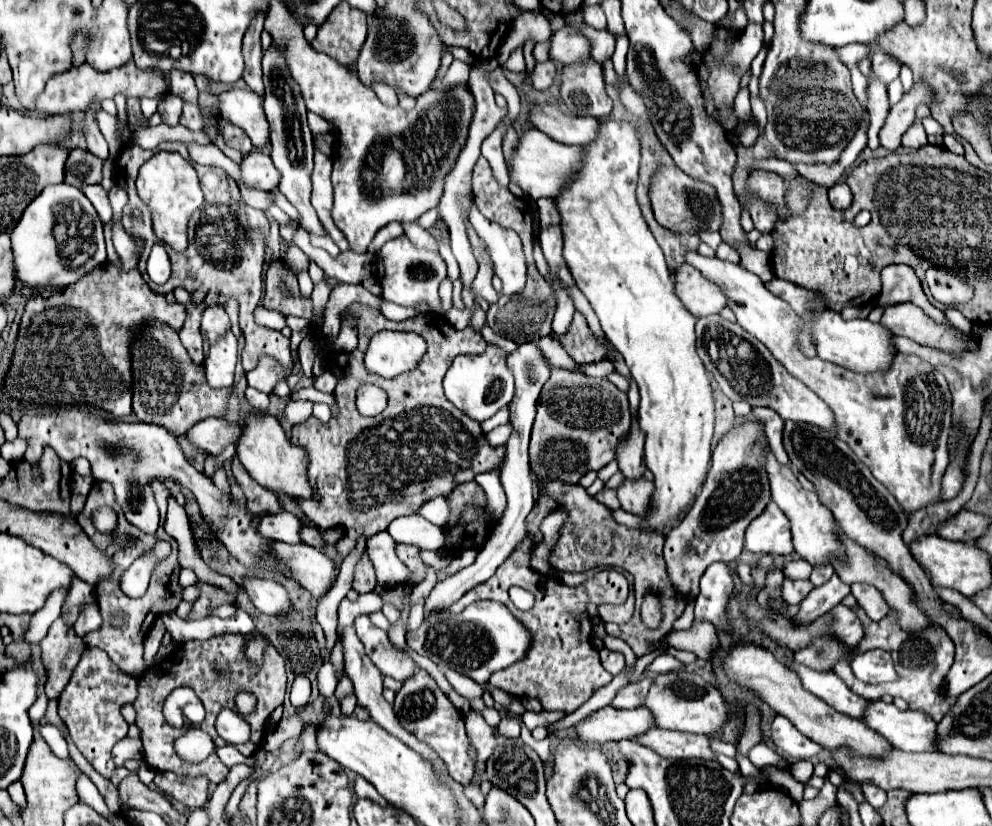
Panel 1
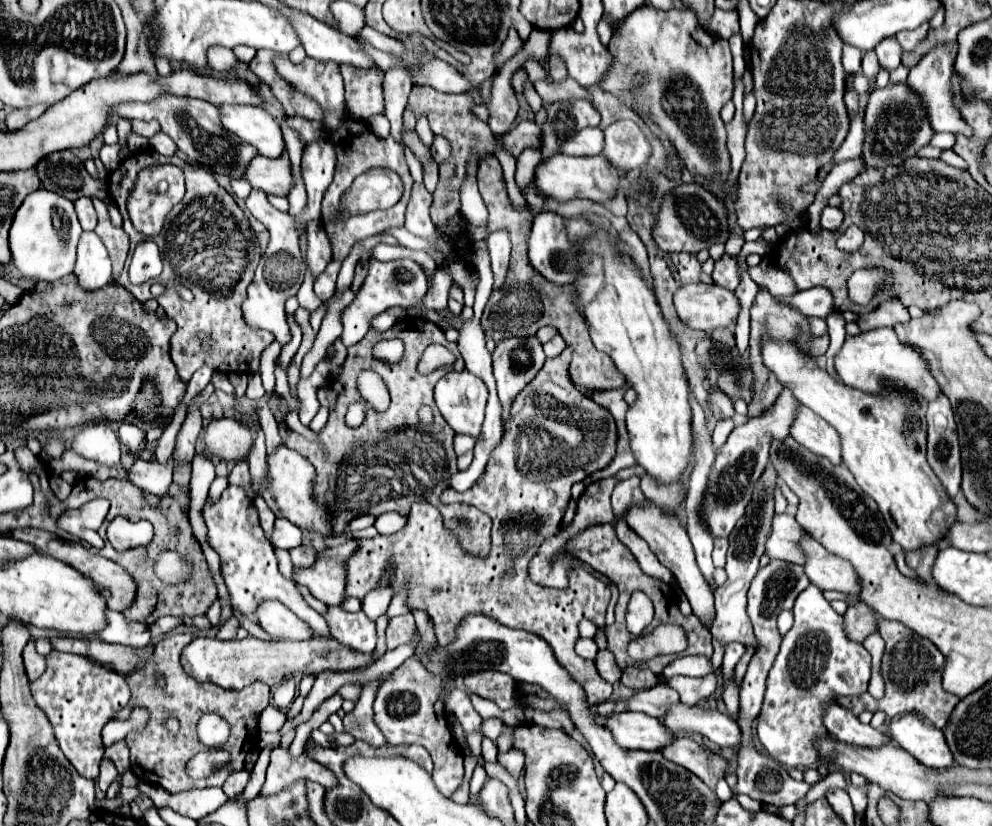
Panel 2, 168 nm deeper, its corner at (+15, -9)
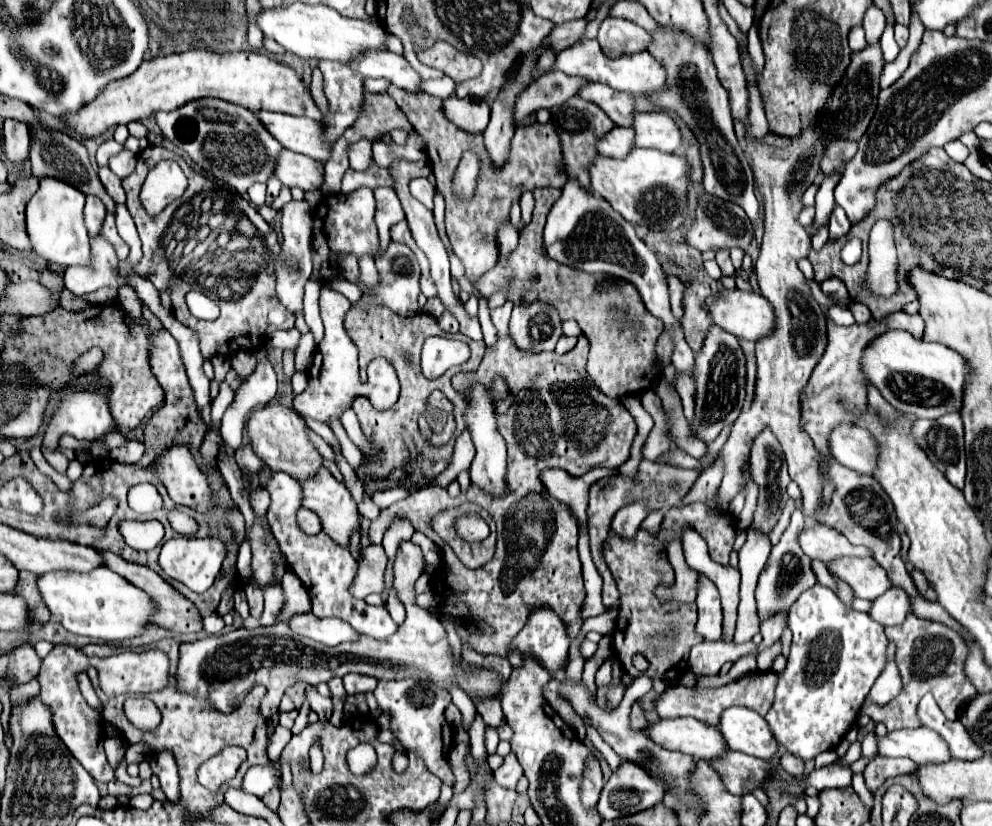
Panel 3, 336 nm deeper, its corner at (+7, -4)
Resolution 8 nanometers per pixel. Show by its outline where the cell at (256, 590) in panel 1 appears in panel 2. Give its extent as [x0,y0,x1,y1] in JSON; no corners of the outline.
[256,599,312,641]

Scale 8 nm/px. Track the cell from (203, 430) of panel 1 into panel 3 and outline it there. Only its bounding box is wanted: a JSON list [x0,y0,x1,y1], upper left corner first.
[246,404,322,484]

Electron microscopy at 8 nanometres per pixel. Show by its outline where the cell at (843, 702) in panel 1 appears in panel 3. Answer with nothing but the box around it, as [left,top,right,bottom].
[878,726,952,766]

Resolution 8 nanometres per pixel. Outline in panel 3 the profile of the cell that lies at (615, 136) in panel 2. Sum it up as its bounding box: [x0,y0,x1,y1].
[634,110,682,152]

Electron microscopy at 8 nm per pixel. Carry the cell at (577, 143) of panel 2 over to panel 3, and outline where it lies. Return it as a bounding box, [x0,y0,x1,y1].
[596,126,632,158]

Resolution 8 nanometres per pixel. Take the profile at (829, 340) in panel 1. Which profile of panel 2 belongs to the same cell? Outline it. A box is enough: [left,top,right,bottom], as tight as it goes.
[834,327,938,401]

